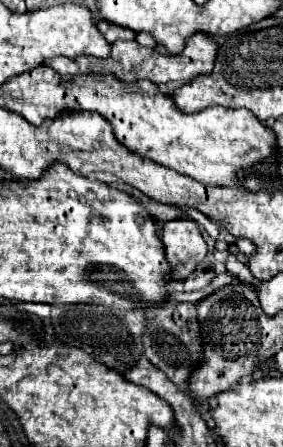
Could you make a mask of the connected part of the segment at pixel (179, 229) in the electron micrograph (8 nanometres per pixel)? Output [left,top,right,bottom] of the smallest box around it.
[163,219,207,281]

